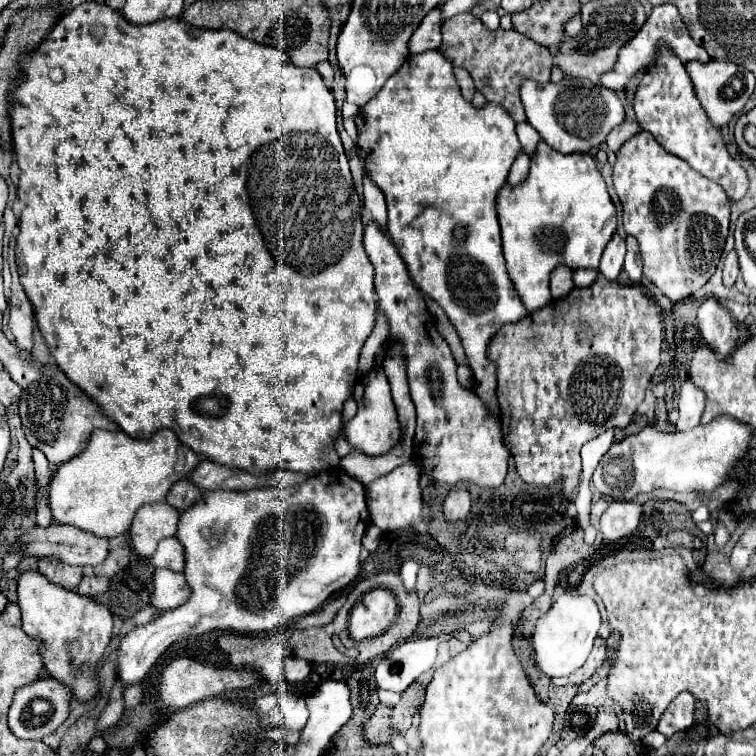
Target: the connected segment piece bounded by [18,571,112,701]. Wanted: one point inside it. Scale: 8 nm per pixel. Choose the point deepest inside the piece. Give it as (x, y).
(75, 630)

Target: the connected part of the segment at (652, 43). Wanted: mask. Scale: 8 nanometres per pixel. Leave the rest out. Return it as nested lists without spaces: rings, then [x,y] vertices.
[[[660,5],[660,7],[654,7],[652,13],[648,15],[648,21],[644,23],[644,29],[640,29],[640,33],[636,33],[636,37],[632,41],[628,41],[628,45],[624,45],[624,49],[620,51],[620,57],[616,61],[616,69],[612,69],[612,73],[606,73],[602,77],[602,85],[608,87],[608,89],[614,89],[614,91],[622,91],[632,77],[652,69],[656,65],[656,55],[660,51],[660,47],[658,47],[660,41],[666,43],[666,49],[672,55],[676,55],[682,63],[688,63],[688,61],[708,63],[710,61],[710,55],[706,53],[706,49],[696,45],[692,41],[692,37],[688,35],[688,31],[686,31],[686,27],[680,19],[678,9],[674,5]]]

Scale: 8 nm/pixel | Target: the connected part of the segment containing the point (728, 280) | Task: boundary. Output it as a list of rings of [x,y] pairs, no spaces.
[[[730,251],[724,261],[724,285],[728,287],[734,285],[736,275],[738,275],[738,257],[736,257],[736,251]]]

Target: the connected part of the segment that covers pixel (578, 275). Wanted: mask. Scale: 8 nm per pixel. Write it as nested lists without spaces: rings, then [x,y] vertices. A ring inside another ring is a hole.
[[[576,269],[576,271],[574,271],[574,285],[576,285],[577,288],[590,285],[590,281],[594,281],[596,275],[598,275],[598,271],[582,271],[582,269]]]

